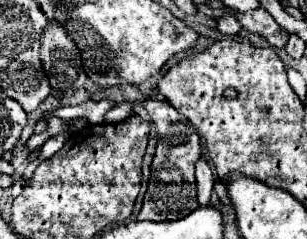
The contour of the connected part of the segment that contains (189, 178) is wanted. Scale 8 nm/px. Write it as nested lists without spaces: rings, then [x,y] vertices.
[[[146,100],[144,108],[150,114],[152,122],[156,122],[158,144],[152,160],[152,176],[148,180],[148,190],[138,220],[152,220],[152,222],[178,220],[198,208],[194,162],[200,158],[202,146],[196,132],[192,132],[194,130],[192,124],[180,112],[176,112],[168,102]]]

